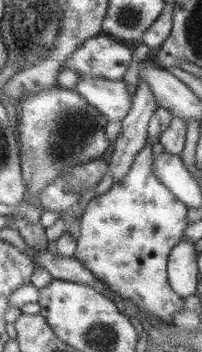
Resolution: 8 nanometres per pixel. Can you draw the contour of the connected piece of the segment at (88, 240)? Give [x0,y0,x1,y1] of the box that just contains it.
[73,140,186,323]

